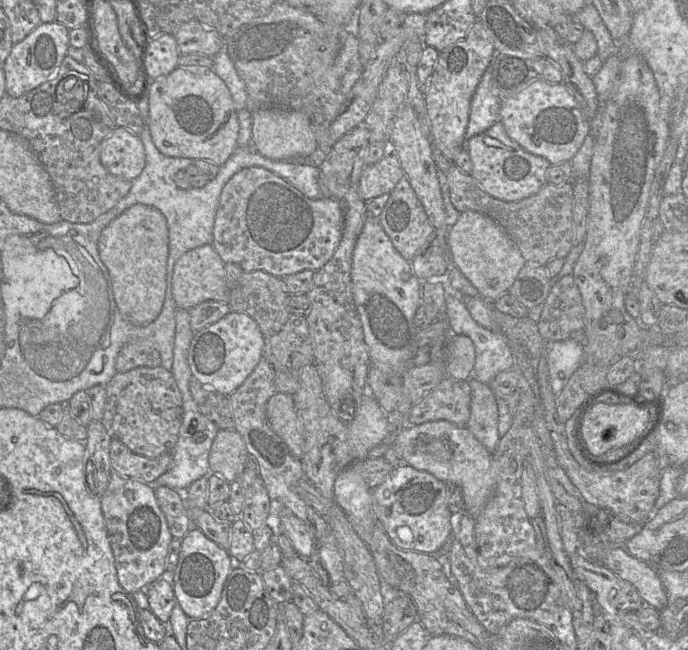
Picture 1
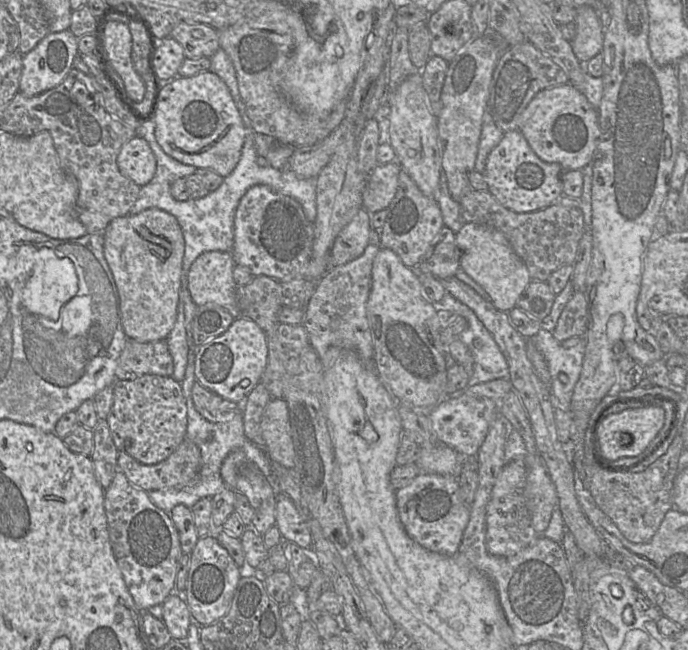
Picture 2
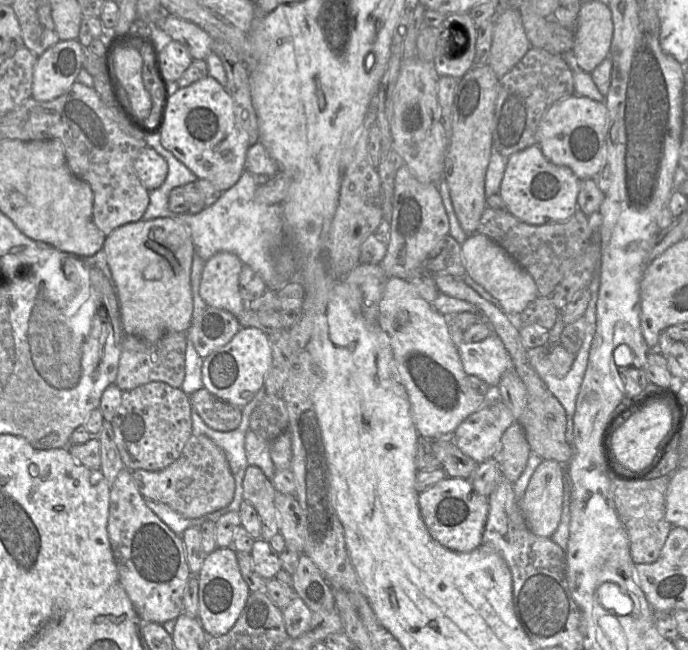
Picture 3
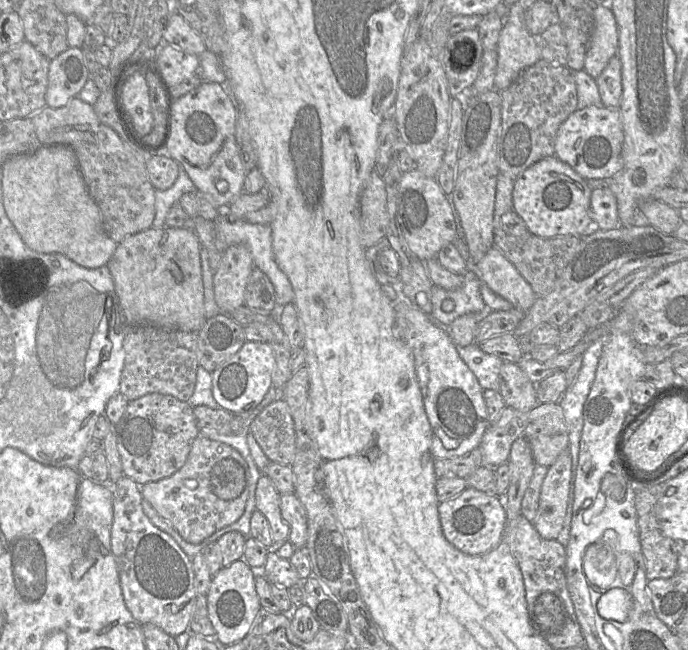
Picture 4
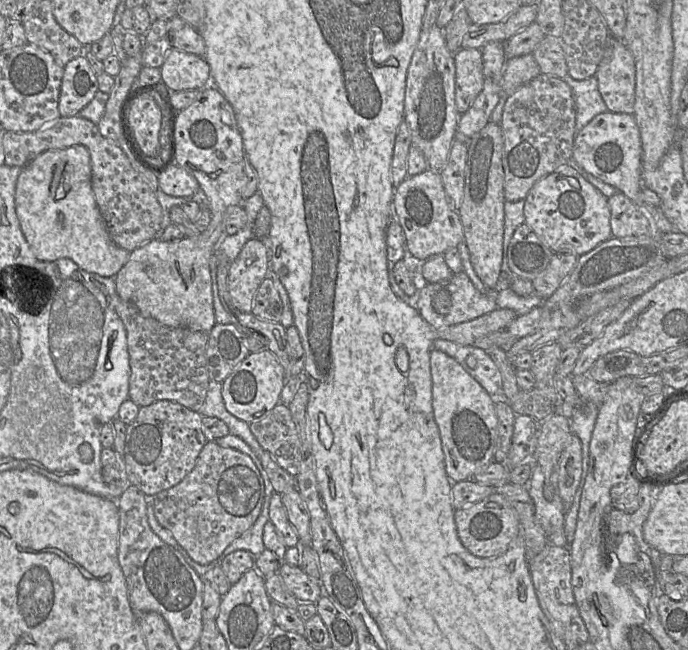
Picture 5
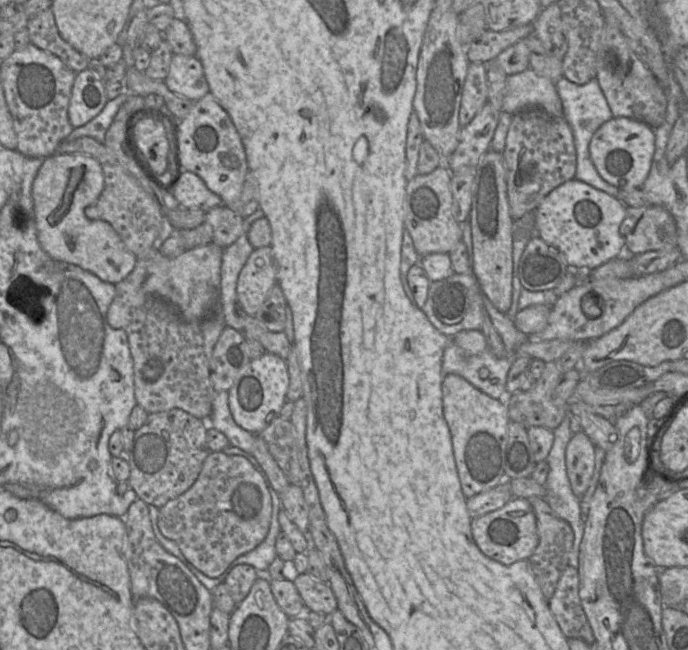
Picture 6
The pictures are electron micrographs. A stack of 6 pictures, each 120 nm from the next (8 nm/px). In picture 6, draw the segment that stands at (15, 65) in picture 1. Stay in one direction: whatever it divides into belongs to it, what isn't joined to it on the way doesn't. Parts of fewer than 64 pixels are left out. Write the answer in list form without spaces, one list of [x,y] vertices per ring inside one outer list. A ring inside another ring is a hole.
[[[87,68],[76,73],[72,87],[68,118],[73,128],[85,125],[96,117],[108,102],[105,81]]]

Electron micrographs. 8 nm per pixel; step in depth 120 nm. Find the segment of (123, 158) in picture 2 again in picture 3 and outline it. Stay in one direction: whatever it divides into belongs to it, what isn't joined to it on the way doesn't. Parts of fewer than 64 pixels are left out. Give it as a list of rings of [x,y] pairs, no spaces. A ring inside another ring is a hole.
[[[149,146],[143,147],[134,161],[134,170],[147,190],[160,187],[166,179],[166,160]]]

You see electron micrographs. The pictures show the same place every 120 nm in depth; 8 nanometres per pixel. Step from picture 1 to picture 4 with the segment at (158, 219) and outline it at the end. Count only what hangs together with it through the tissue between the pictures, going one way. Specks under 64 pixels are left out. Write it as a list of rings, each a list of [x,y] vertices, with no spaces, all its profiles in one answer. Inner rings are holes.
[[[149,228],[125,237],[107,263],[127,326],[155,326],[198,332],[206,321],[200,243],[196,234],[185,228]]]

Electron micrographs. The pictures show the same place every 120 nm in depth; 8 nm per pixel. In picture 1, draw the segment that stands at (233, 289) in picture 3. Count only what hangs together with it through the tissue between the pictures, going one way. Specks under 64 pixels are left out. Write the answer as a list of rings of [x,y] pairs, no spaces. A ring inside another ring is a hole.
[[[211,244],[184,253],[174,265],[171,283],[172,295],[177,309],[189,310],[208,300],[228,303],[229,287],[225,263]]]

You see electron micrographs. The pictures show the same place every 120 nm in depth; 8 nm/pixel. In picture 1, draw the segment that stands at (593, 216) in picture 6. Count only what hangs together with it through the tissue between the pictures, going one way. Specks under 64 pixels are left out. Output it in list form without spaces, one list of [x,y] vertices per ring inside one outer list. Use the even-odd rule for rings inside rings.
[[[500,121],[468,139],[466,147],[472,162],[470,176],[494,198],[509,202],[522,200],[539,192],[547,183],[545,174],[551,165],[549,161],[526,151],[513,141]]]

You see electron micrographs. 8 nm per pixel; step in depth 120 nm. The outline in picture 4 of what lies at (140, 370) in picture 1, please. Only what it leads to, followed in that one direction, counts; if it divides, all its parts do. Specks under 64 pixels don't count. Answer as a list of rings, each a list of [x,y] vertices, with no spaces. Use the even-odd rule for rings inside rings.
[[[148,393],[140,398],[130,400],[123,416],[115,424],[115,430],[123,472],[140,487],[146,483],[167,478],[182,468],[195,439],[200,435],[200,429],[190,403],[161,393]]]

